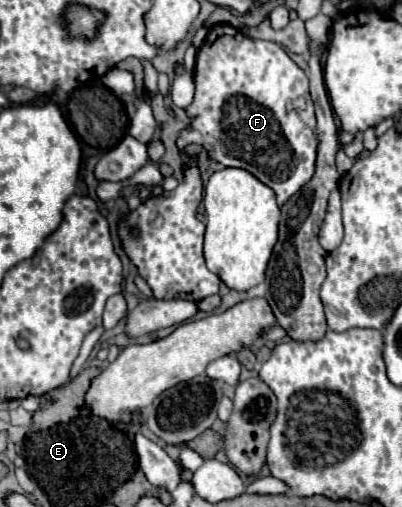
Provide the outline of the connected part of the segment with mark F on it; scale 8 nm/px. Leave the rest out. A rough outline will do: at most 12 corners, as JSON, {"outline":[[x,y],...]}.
{"outline":[[229,24],[195,62],[191,128],[283,206],[315,172],[307,74]]}

